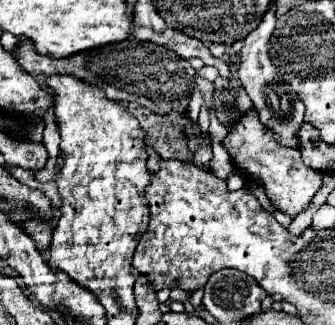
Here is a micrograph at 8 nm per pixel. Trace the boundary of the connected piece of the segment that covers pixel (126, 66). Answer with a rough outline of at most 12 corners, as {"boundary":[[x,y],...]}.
{"boundary":[[20,39],[16,61],[48,91],[74,75],[108,99],[186,113],[194,67],[148,41],[66,59]]}

